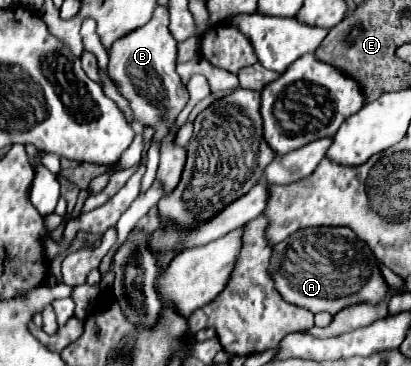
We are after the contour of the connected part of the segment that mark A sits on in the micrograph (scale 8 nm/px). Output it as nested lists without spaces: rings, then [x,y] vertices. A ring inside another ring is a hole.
[[[304,228],[290,234],[272,250],[270,276],[274,278],[278,292],[286,302],[314,314],[336,314],[352,302],[376,304],[388,292],[388,284],[378,270],[372,250],[368,250],[364,242],[358,242],[356,234],[348,228]]]

